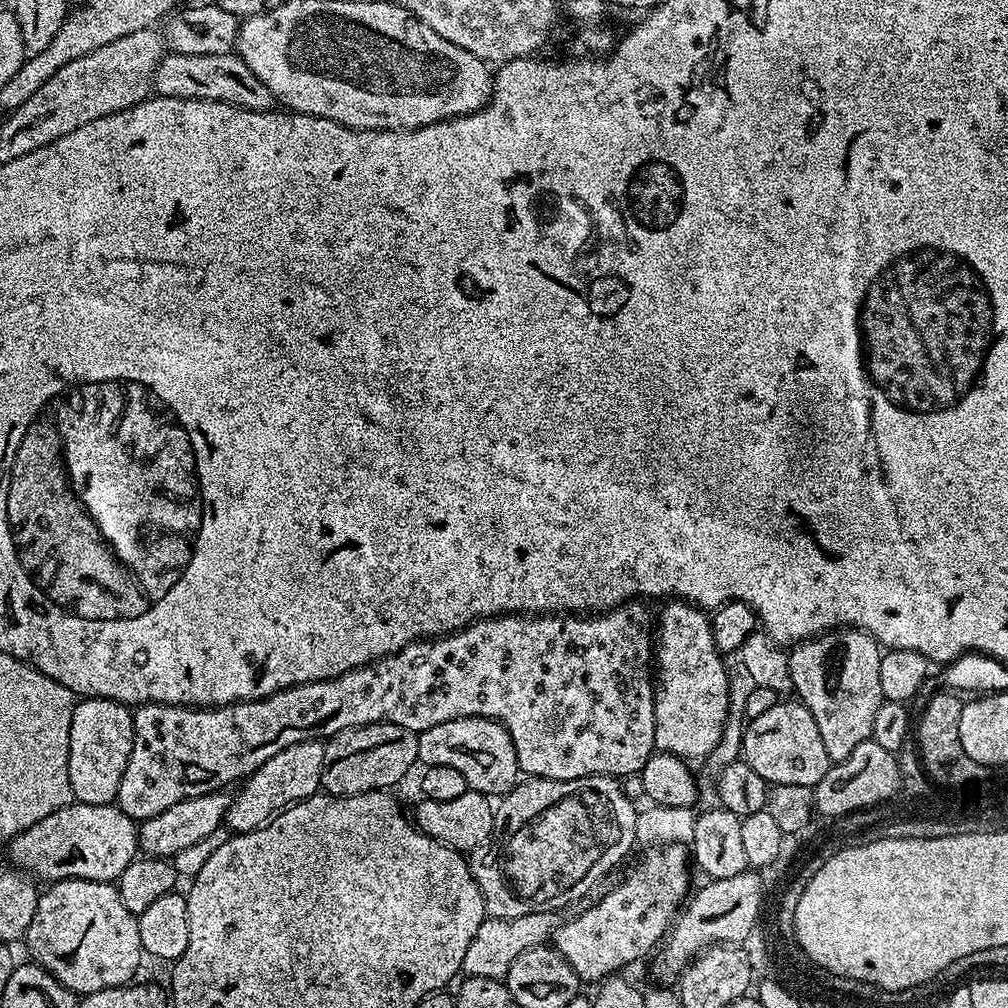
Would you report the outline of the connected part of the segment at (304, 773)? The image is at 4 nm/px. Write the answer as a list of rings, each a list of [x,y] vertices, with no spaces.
[[[307,740],[286,746],[286,750],[274,754],[274,758],[270,758],[239,785],[240,793],[232,796],[232,805],[224,816],[227,831],[239,834],[262,830],[279,812],[286,811],[299,800],[317,795],[321,791],[323,753],[324,744],[321,741]]]

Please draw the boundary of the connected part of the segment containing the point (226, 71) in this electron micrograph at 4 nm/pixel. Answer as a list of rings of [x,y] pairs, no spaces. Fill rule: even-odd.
[[[169,51],[152,79],[155,95],[166,98],[186,98],[187,100],[213,100],[226,102],[239,108],[249,108],[267,112],[273,107],[274,98],[266,85],[258,79],[258,74],[242,62],[239,54],[178,54]]]

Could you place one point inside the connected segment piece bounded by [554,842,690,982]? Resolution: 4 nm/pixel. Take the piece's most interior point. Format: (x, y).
(630, 919)

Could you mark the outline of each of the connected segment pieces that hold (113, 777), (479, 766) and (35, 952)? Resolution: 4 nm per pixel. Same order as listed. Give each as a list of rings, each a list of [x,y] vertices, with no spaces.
[[[89,696],[77,703],[70,718],[70,754],[68,773],[73,801],[81,804],[111,804],[122,786],[126,762],[134,746],[133,709],[106,698]]]
[[[485,716],[438,722],[438,726],[430,726],[430,730],[419,733],[418,761],[424,766],[454,766],[454,770],[466,778],[471,791],[489,798],[507,796],[522,776],[512,735],[499,720],[488,720]]]
[[[57,880],[51,886],[39,893],[36,909],[34,910],[34,918],[28,927],[26,937],[26,945],[32,951],[31,959],[40,967],[44,968],[53,976],[54,979],[62,986],[66,986],[71,992],[79,994],[81,997],[90,995],[98,990],[106,990],[107,988],[123,988],[133,979],[132,976],[140,968],[140,956],[142,957],[142,949],[140,946],[140,935],[138,934],[138,916],[137,913],[126,910],[126,906],[120,897],[119,887],[115,883],[105,882],[102,880]]]

